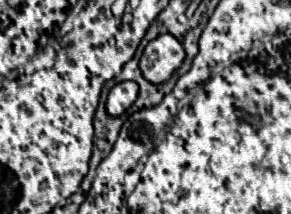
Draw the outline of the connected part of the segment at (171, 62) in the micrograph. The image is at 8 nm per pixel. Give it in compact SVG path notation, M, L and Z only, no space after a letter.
M170 34L148 42L140 58L140 72L152 84L164 84L184 60L184 48Z

